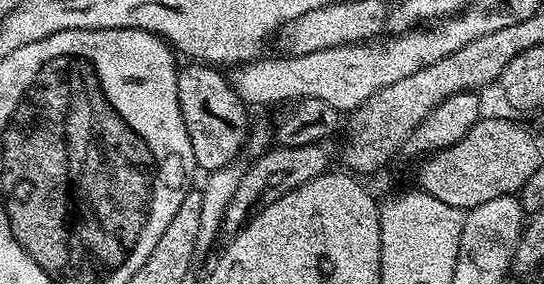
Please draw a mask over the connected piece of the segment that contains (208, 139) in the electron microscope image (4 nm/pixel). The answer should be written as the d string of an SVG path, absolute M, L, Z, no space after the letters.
M204 63L182 64L177 71L177 94L197 169L212 171L232 166L236 162L233 160L246 148L251 129L250 110L235 95L228 76L220 68Z

